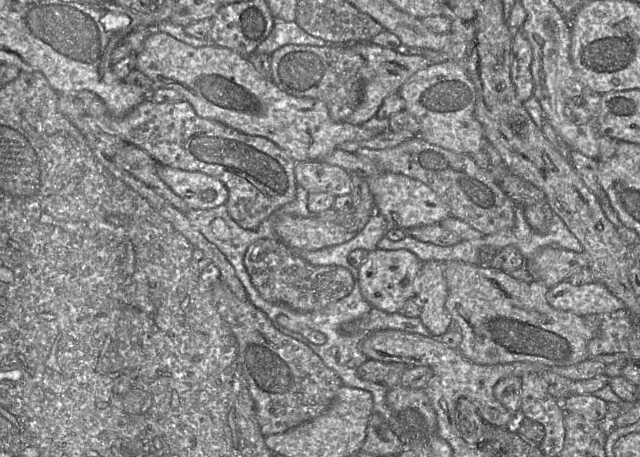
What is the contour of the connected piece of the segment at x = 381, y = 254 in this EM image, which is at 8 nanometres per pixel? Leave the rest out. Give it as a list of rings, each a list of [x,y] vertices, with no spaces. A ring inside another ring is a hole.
[[[408,250],[369,252],[358,267],[359,286],[364,299],[373,307],[387,313],[398,313],[406,301],[416,296],[416,280],[422,261]]]

